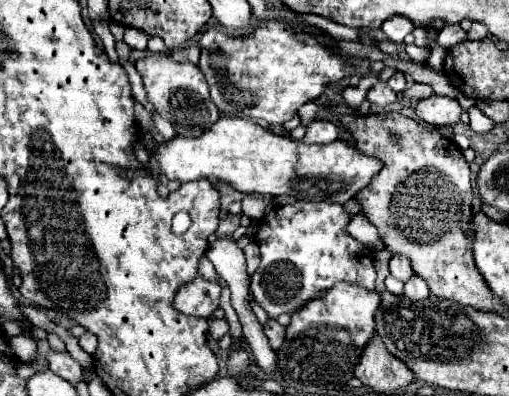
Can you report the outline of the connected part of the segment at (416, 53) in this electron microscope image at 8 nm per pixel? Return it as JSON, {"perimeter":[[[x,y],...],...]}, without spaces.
{"perimeter":[[[409,44],[407,48],[407,54],[409,54],[409,58],[415,62],[415,64],[427,64],[427,60],[431,58],[431,50],[429,48],[425,48],[425,46],[417,46],[417,44]]]}

